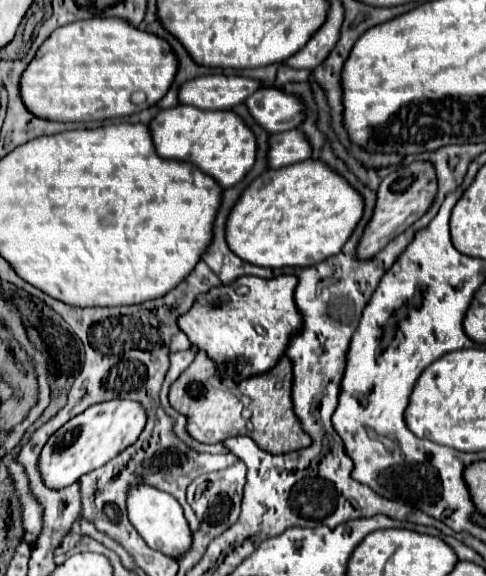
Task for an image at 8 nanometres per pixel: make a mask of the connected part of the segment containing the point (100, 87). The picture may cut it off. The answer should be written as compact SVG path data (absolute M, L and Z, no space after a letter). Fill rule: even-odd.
M90 18L54 30L38 48L20 78L24 106L40 118L54 122L94 122L130 116L154 106L170 88L178 60L166 40L140 32L120 18ZM144 92L146 100L134 104L130 96Z

